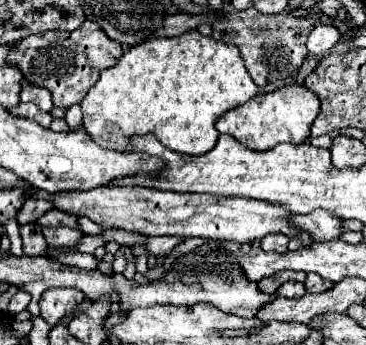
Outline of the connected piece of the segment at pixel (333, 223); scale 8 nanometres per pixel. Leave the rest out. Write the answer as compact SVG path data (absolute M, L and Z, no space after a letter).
M315 210L311 214L293 214L293 222L303 230L309 230L317 242L331 242L333 238L341 238L343 220L337 216L329 216L325 210Z

